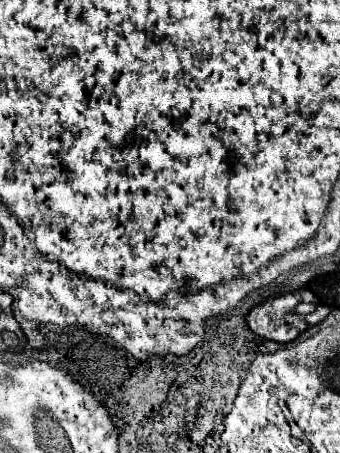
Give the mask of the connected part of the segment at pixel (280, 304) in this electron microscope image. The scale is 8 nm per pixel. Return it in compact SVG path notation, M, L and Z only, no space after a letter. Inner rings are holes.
M297 290L293 294L279 296L271 302L253 308L247 316L249 328L267 340L273 342L291 342L309 326L319 322L319 300L309 290ZM313 302L317 310L313 314L295 314L297 304Z

